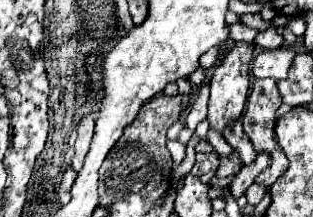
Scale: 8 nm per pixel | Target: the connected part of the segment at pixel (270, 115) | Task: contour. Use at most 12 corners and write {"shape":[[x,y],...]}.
{"shape":[[255,80],[241,116],[243,132],[271,164],[257,184],[273,186],[287,170],[275,142],[281,106],[277,80]]}

